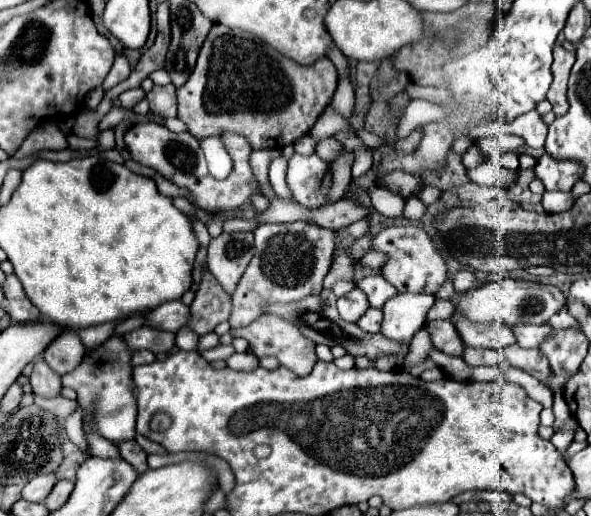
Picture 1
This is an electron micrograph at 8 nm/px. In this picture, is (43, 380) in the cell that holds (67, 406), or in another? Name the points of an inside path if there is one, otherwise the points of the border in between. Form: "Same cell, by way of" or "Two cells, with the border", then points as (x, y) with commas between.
Two cells, with the border (34, 394), (48, 398), (57, 397), (57, 395), (60, 394)

